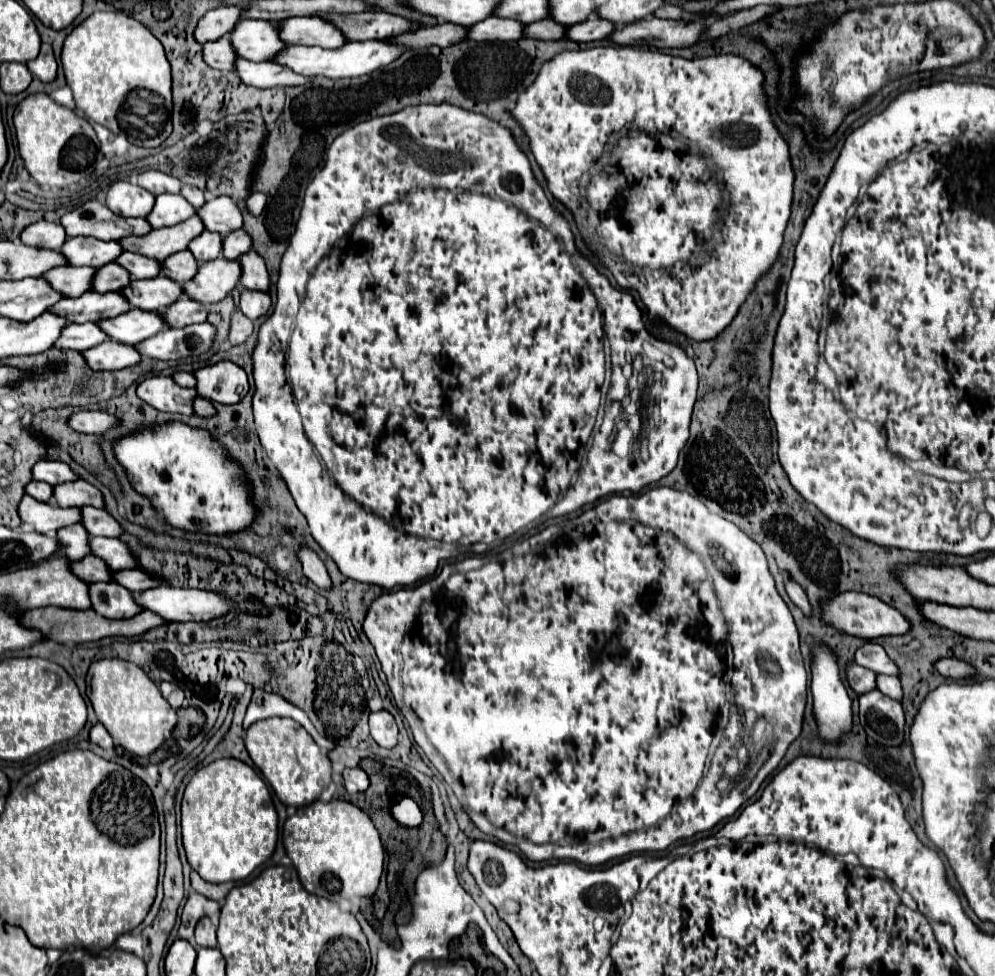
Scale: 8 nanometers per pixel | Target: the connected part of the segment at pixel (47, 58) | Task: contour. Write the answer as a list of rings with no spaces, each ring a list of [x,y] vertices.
[[[42,43],[42,49],[40,49],[40,55],[32,61],[26,63],[26,67],[30,69],[30,73],[34,77],[38,77],[40,81],[44,83],[50,83],[56,79],[56,73],[58,73],[58,63],[54,59],[54,53],[52,53],[52,47],[48,43]]]

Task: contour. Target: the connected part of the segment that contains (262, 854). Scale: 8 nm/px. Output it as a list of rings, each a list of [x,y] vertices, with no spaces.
[[[218,759],[196,771],[182,799],[182,837],[188,863],[210,883],[240,881],[276,849],[278,815],[266,781],[238,759]]]

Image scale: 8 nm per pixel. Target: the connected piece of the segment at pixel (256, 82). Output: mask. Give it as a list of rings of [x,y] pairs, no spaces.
[[[248,59],[236,61],[238,77],[252,87],[268,89],[268,87],[298,87],[314,81],[316,77],[302,77],[292,69],[286,69],[278,63],[254,63]]]

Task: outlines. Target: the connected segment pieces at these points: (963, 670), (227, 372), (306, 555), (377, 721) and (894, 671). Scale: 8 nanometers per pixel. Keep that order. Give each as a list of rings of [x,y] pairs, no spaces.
[[[940,659],[936,663],[936,669],[944,677],[952,677],[952,679],[964,679],[964,677],[976,677],[978,675],[978,671],[962,659]]]
[[[220,361],[216,365],[202,367],[194,375],[198,379],[198,395],[216,403],[234,405],[250,391],[246,371],[232,361]]]
[[[300,545],[298,549],[298,561],[302,563],[302,569],[304,569],[304,575],[314,581],[320,589],[330,589],[330,577],[328,577],[328,571],[322,563],[322,559],[306,545]]]
[[[384,709],[370,715],[370,733],[372,733],[374,741],[382,747],[392,749],[398,743],[398,725],[396,725],[394,717]]]
[[[866,641],[858,651],[856,651],[856,663],[880,673],[880,675],[896,675],[898,677],[898,665],[894,665],[894,661],[890,661],[890,657],[886,655],[884,647],[878,645],[876,641]]]

